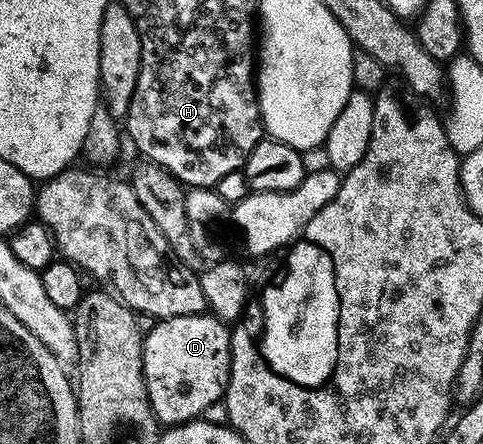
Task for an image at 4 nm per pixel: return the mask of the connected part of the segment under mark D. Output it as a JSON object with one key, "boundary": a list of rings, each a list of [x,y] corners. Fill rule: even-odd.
{"boundary":[[[205,311],[194,315],[178,315],[157,320],[152,330],[143,334],[144,382],[156,420],[161,426],[182,425],[205,416],[212,404],[224,396],[232,370],[232,329],[229,322],[220,321]]]}

